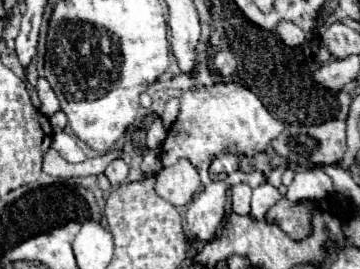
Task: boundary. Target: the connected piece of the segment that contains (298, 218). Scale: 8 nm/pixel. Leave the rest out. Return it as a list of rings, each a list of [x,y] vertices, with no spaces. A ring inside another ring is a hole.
[[[289,200],[277,202],[273,208],[269,208],[267,220],[279,224],[295,240],[301,240],[307,234],[311,234],[309,212],[299,202],[289,202]]]

